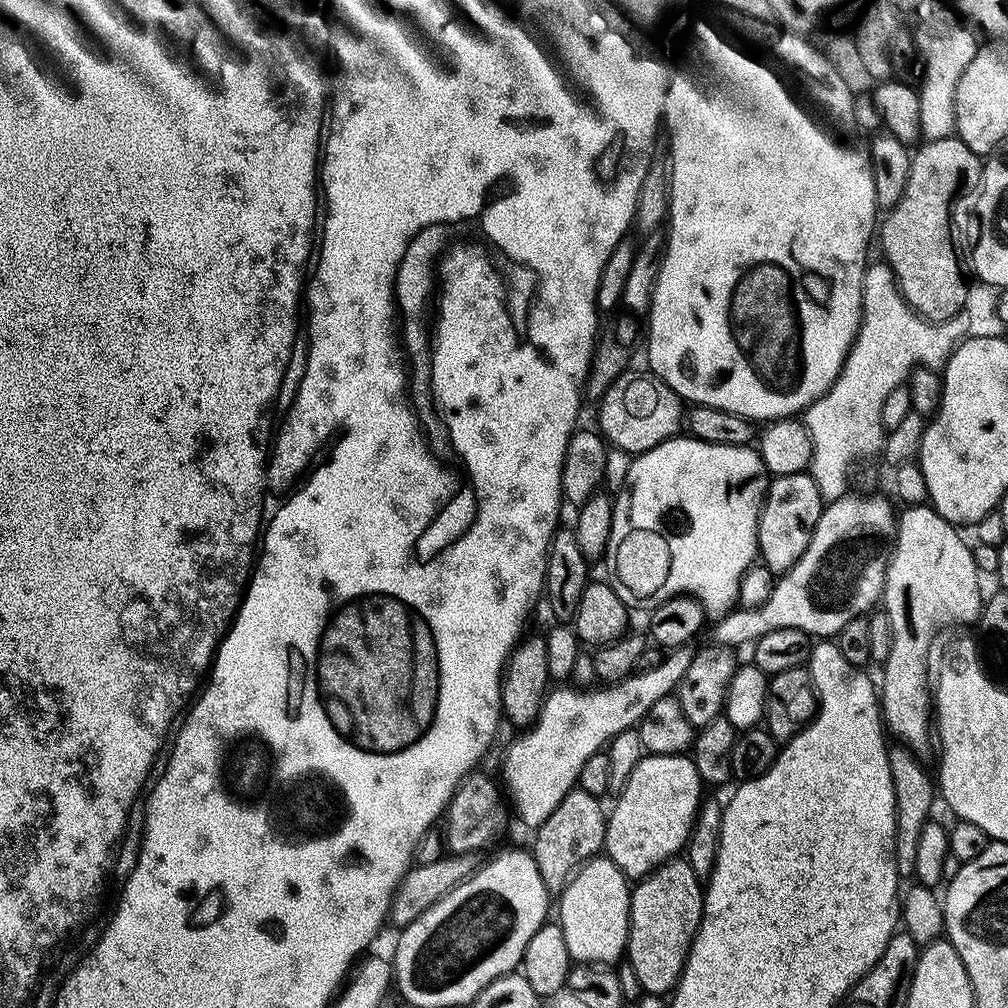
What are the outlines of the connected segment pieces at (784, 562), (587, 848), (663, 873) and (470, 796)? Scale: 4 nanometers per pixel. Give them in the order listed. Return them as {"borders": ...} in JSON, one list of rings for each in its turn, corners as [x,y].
{"borders":[[[[807,471],[769,479],[756,535],[758,556],[763,567],[769,568],[773,574],[783,574],[798,562],[798,558],[802,558],[814,534],[814,526],[818,526],[818,518],[824,512],[825,503],[814,478]]],[[[575,786],[562,798],[554,812],[535,829],[536,837],[532,840],[530,851],[538,866],[538,874],[542,874],[542,882],[550,894],[563,892],[569,878],[580,865],[604,852],[608,821],[606,808],[600,804],[603,804],[601,797],[586,794],[586,790]]],[[[673,858],[660,864],[631,889],[630,922],[626,958],[638,974],[645,993],[660,996],[671,993],[680,981],[688,951],[704,913],[704,894],[701,877],[690,870],[686,858]]],[[[473,770],[461,780],[442,813],[444,844],[449,853],[479,853],[480,848],[486,847],[508,824],[510,808],[506,800],[504,805],[504,800],[500,797],[501,785],[496,785],[486,773],[480,771]]]]}

